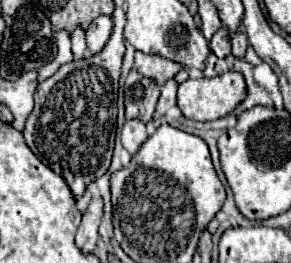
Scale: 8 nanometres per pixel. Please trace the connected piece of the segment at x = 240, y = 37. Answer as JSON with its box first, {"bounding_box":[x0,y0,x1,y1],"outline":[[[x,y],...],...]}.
{"bounding_box":[231,30,249,58],"outline":[[[241,30],[231,32],[231,42],[233,42],[233,54],[235,54],[237,58],[243,58],[243,54],[245,54],[245,50],[247,50],[247,46],[249,46],[245,32],[241,32]]]}

